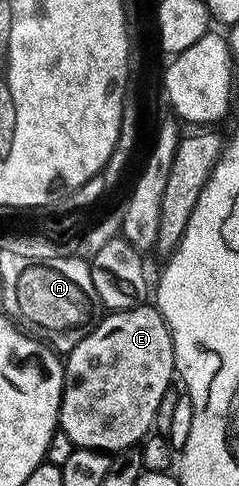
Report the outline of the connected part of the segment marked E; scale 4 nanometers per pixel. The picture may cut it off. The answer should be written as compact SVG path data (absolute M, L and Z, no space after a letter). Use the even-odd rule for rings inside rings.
M141 303L132 309L117 309L101 316L100 321L81 341L67 353L64 361L64 390L62 391L62 403L60 404L59 432L70 435L77 449L98 449L102 453L115 455L123 449L139 446L144 438L153 432L158 415L158 403L162 403L162 395L173 388L174 374L176 373L176 360L174 359L174 347L172 346L172 332L164 322L164 316L152 303Z

